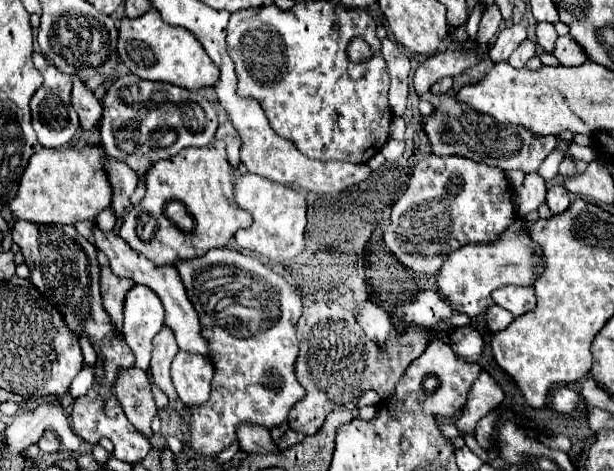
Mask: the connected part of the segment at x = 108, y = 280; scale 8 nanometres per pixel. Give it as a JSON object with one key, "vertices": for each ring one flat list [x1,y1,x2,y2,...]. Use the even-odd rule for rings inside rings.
{"vertices":[[101,266,101,294,103,294,103,306,111,314,111,320,119,330,123,324,123,298,127,290,133,286,129,278,119,278,111,272,109,266]]}

